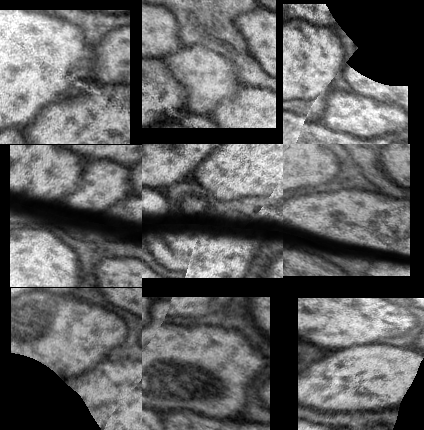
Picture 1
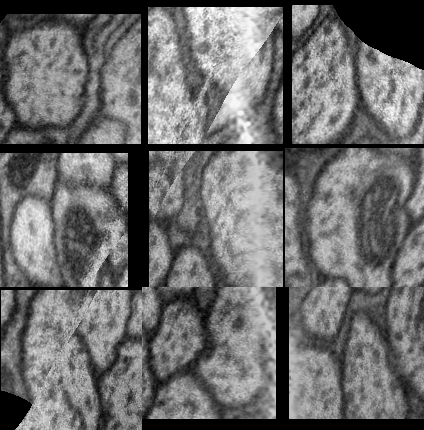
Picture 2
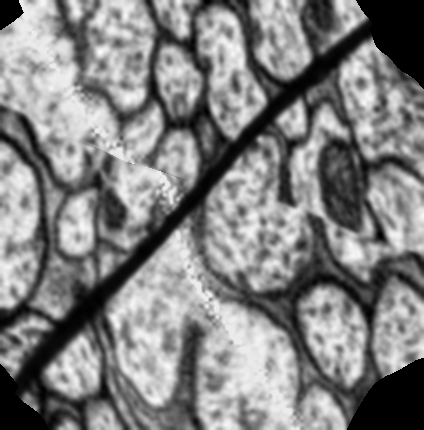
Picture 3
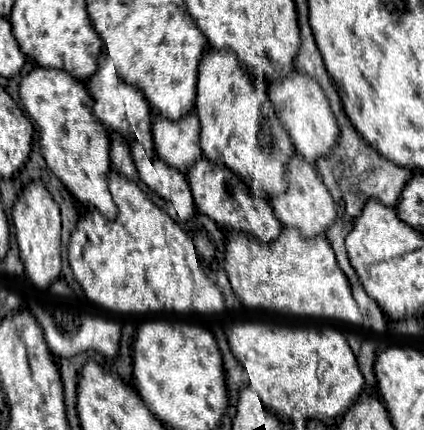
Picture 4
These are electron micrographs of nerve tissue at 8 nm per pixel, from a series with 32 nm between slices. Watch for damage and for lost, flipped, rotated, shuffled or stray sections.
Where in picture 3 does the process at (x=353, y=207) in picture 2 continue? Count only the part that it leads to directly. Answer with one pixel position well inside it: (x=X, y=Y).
(x=327, y=179)

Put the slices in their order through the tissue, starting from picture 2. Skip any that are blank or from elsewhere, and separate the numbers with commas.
2, 3, 4, 1

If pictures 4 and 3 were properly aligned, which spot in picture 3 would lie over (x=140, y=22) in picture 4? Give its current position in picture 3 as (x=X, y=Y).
(x=114, y=13)

